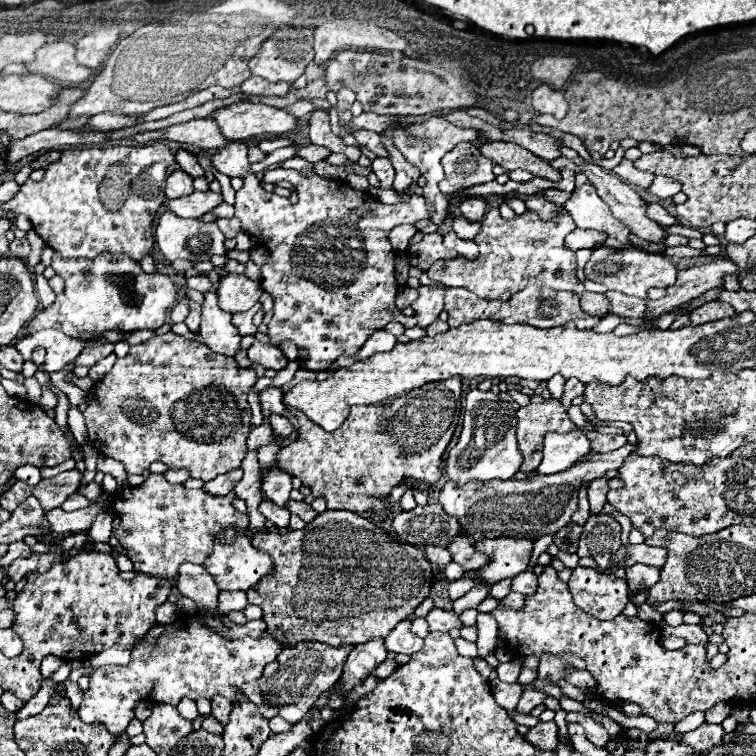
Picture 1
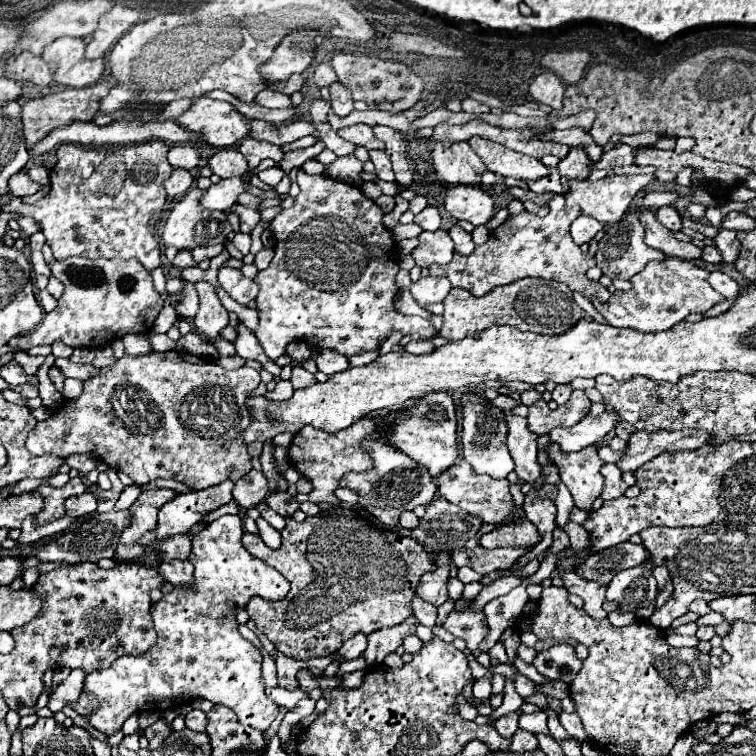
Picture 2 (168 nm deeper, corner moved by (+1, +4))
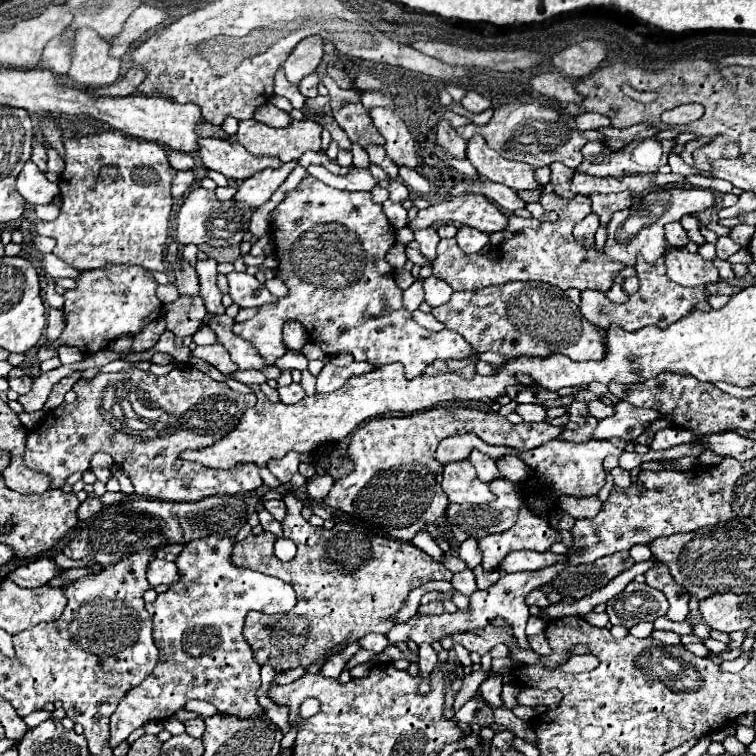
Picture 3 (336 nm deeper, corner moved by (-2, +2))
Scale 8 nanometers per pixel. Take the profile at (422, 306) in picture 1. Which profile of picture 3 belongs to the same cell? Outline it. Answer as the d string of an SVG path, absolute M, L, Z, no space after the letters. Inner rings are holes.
M436 276L426 278L422 284L424 284L424 292L426 292L426 302L430 306L442 306L442 304L446 304L450 300L452 292L454 292L448 282L444 282L444 280L436 278Z

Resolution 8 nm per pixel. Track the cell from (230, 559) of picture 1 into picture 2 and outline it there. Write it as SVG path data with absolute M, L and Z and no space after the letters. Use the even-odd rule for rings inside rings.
M231 514L221 516L221 518L213 520L207 528L203 528L203 530L193 538L193 550L191 550L191 556L189 556L189 562L195 566L195 584L193 584L191 588L187 588L187 586L175 586L171 594L165 594L159 602L155 602L155 604L151 606L151 616L153 616L153 624L155 624L155 632L157 632L157 642L155 642L155 646L149 648L149 652L143 652L141 656L123 656L123 658L117 658L109 668L101 668L101 670L89 672L89 676L85 676L85 688L83 688L83 692L85 692L87 696L97 696L97 700L99 700L97 712L91 712L89 716L83 716L93 728L97 728L99 732L111 736L111 734L115 734L117 730L121 730L123 722L125 722L131 714L135 714L135 712L141 712L141 710L169 710L169 708L181 706L183 702L193 700L193 698L207 698L207 700L211 700L213 704L223 704L223 706L231 708L231 710L237 714L237 718L239 718L241 724L251 726L251 728L257 728L257 730L265 730L265 728L277 718L279 706L277 706L271 698L265 696L265 682L263 682L263 676L261 676L263 656L259 654L259 650L255 650L255 646L253 646L249 640L246 640L240 634L238 624L236 623L235 606L245 606L253 594L263 596L263 598L283 598L289 590L283 590L283 584L281 584L283 576L281 576L275 568L271 568L271 566L265 564L263 560L253 558L253 556L245 550L245 546L241 544L243 532L245 532L245 530L243 530L241 518L239 518L239 516L231 516Z

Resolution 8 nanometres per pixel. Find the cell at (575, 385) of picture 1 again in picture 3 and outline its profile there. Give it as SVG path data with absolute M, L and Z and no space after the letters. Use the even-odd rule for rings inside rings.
M594 400L594 402L590 402L588 412L590 412L596 420L600 420L600 418L612 416L612 414L614 414L614 408L612 408L612 406L606 406L602 400Z

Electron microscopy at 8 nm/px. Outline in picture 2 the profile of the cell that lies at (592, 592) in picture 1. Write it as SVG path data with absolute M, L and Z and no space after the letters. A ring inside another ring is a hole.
M575 570L563 572L563 584L571 594L577 594L583 600L583 610L591 618L605 618L607 612L603 610L607 584L597 584L593 580L583 580L575 574Z

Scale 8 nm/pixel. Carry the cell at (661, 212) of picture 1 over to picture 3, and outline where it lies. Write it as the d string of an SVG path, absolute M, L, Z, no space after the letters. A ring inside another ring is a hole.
M672 222L666 226L666 240L668 240L668 246L672 248L684 248L690 242L680 222Z

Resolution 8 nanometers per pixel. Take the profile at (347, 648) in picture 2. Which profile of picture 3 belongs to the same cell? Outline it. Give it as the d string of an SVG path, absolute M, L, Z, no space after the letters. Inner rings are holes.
M366 634L364 638L360 638L360 644L362 644L362 648L372 650L372 652L376 652L376 654L382 652L386 646L390 646L386 634Z

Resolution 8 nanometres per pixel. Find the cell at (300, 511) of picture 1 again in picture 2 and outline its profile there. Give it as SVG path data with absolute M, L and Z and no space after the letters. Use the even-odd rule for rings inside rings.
M271 492L269 496L267 496L267 500L265 500L277 514L281 514L281 516L293 516L297 510L299 510L299 502L293 498L293 496L289 496L287 492Z

